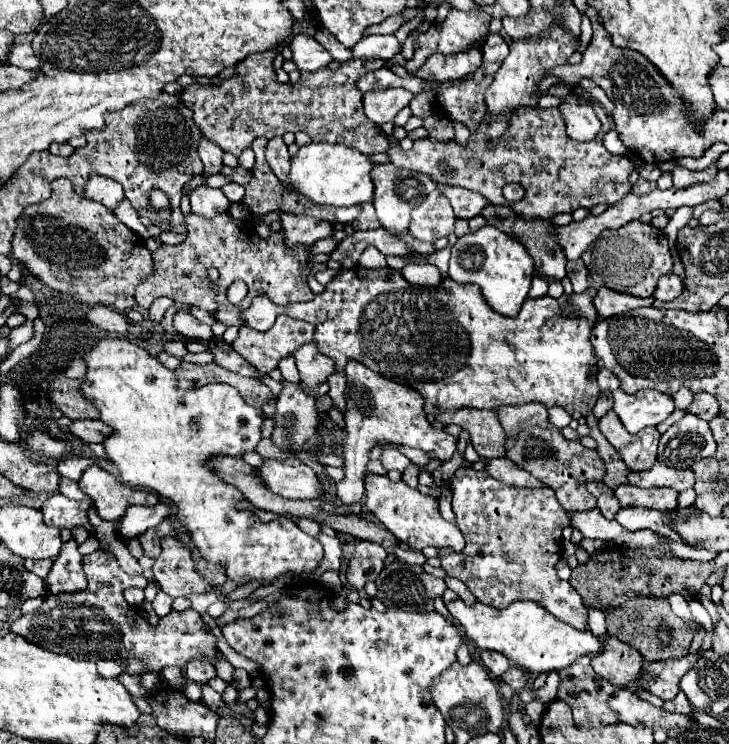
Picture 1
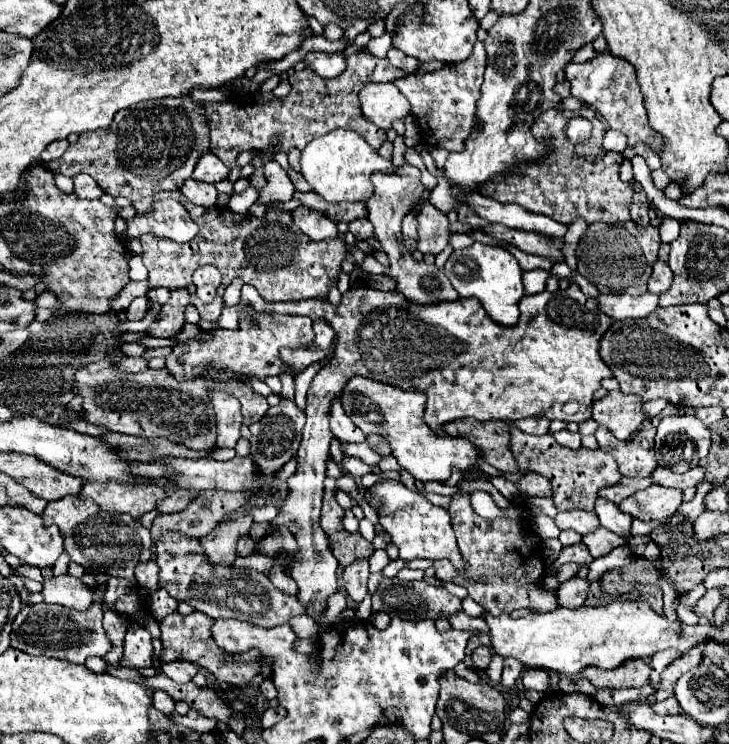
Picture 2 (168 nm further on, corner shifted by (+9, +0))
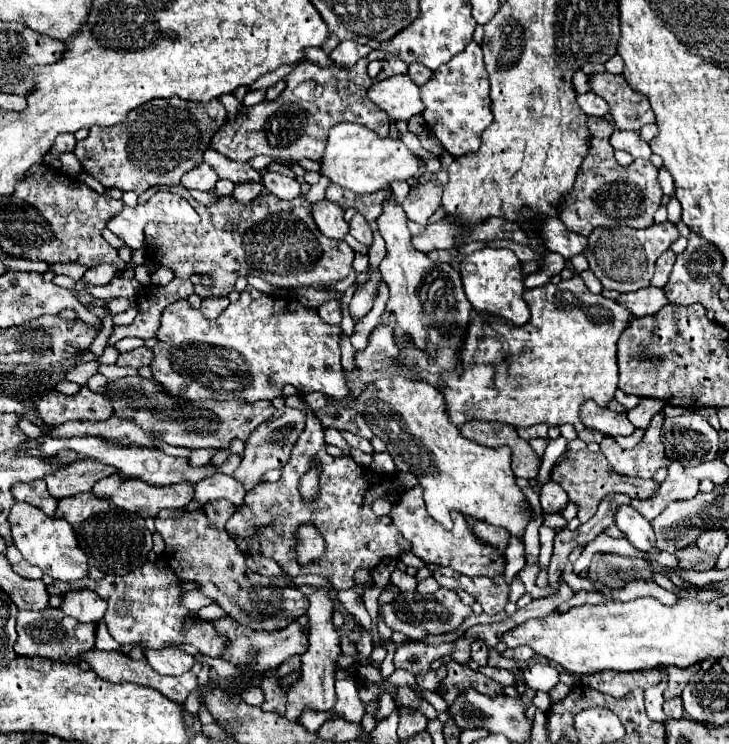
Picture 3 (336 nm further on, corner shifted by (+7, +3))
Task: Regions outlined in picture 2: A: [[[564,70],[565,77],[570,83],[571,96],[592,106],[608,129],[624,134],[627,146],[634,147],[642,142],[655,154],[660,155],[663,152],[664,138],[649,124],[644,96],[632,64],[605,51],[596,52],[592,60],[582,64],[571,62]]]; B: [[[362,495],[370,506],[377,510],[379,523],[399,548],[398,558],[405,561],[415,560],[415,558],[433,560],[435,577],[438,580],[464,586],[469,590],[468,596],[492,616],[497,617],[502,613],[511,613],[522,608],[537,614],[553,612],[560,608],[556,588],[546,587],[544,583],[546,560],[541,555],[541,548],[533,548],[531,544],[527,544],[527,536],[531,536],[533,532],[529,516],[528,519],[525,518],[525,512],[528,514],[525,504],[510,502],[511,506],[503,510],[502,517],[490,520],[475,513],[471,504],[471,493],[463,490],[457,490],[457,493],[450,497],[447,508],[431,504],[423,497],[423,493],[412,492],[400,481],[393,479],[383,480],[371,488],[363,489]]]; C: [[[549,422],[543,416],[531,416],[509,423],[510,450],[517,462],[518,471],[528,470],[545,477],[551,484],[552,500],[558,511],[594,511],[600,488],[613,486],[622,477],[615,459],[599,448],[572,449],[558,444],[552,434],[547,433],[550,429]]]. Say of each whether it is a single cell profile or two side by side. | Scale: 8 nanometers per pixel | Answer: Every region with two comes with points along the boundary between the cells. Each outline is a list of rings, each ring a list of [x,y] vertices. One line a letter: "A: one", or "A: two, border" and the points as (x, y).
A: one
B: two, border (446, 508), (464, 562), (463, 571), (458, 572), (445, 558), (433, 561)
C: two, border (515, 423), (523, 432), (547, 434)

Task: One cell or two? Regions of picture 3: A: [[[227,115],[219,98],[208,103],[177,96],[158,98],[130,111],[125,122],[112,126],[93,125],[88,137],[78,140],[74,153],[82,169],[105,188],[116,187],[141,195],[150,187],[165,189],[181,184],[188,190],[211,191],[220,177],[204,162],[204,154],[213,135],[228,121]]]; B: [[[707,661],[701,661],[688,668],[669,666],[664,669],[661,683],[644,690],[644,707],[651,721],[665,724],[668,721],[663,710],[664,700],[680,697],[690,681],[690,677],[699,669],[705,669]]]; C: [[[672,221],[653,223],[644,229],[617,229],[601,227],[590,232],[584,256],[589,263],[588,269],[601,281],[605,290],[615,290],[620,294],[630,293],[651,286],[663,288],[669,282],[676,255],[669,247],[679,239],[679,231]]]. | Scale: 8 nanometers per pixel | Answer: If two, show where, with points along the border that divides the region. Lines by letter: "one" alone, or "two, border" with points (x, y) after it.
A: two, border (203, 162), (195, 168), (188, 170), (180, 178), (180, 183)
B: two, border (664, 671), (667, 678), (666, 686), (662, 692), (664, 699)
C: two, border (669, 249), (665, 250), (656, 259), (650, 279), (651, 283)

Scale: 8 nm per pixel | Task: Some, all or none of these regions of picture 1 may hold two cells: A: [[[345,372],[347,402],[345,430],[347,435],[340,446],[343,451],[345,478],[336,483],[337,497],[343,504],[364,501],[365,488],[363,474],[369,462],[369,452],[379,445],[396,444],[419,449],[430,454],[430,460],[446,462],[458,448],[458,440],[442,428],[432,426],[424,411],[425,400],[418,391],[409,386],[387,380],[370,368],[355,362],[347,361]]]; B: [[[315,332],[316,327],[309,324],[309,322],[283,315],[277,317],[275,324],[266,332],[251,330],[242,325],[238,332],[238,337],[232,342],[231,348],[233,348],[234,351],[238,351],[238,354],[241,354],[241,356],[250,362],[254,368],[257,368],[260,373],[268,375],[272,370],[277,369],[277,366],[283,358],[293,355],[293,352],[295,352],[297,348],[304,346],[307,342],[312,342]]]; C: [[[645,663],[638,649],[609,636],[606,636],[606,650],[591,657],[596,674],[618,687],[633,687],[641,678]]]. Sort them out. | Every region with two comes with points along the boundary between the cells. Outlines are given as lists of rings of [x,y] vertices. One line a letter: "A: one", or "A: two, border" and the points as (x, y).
A: one
B: one
C: one

